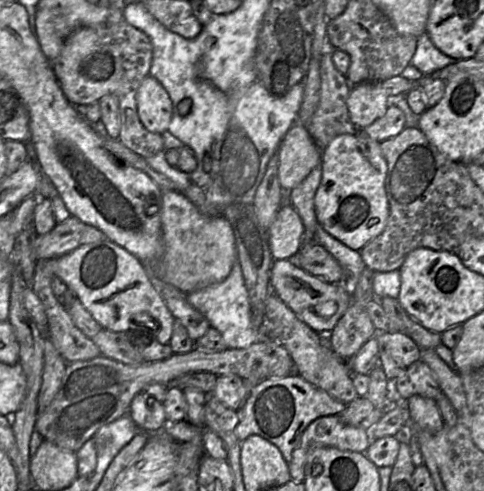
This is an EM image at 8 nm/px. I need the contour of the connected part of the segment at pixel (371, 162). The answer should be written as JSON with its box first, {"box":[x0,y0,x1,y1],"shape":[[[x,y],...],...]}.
{"box":[314,134,389,250],"shape":[[[358,134],[336,136],[322,151],[322,178],[314,197],[318,223],[352,250],[360,250],[381,234],[389,216],[385,190],[387,161],[380,142]]]}

